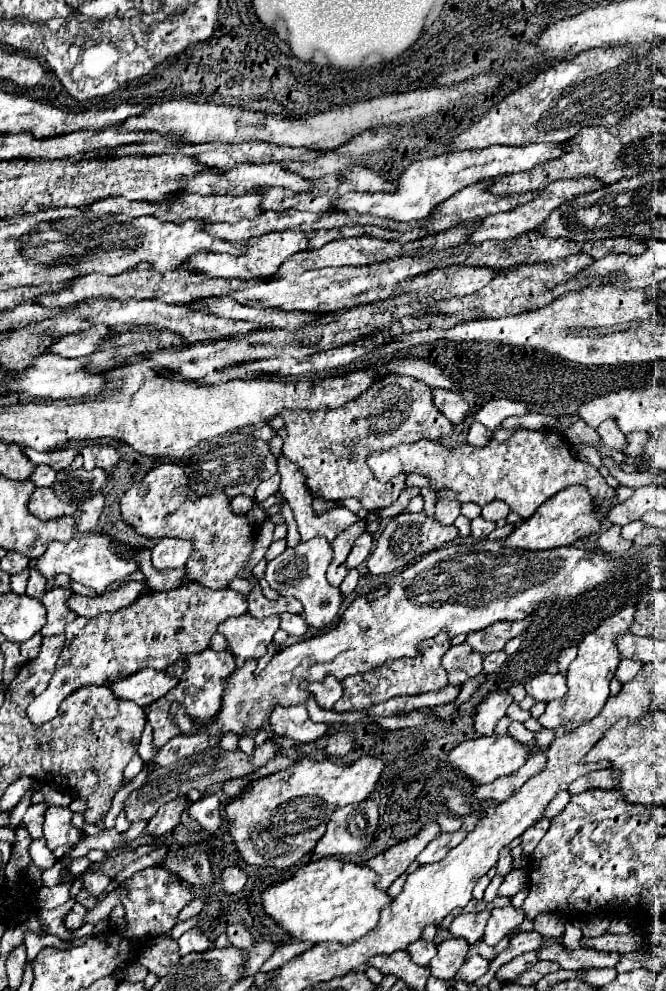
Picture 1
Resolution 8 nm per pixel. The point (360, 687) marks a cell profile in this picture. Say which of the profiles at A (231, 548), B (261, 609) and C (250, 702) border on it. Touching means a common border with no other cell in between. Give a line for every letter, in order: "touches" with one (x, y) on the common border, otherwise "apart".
A: apart
B: apart
C: touches (402, 656)

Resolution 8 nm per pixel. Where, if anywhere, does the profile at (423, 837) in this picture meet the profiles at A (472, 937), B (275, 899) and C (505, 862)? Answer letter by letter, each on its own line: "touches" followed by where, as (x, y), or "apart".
A: apart
B: touches (376, 877)
C: apart

